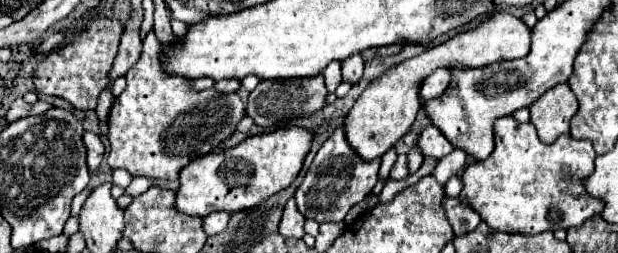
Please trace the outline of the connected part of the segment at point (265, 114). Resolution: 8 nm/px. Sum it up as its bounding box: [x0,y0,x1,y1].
[247,75,327,127]

